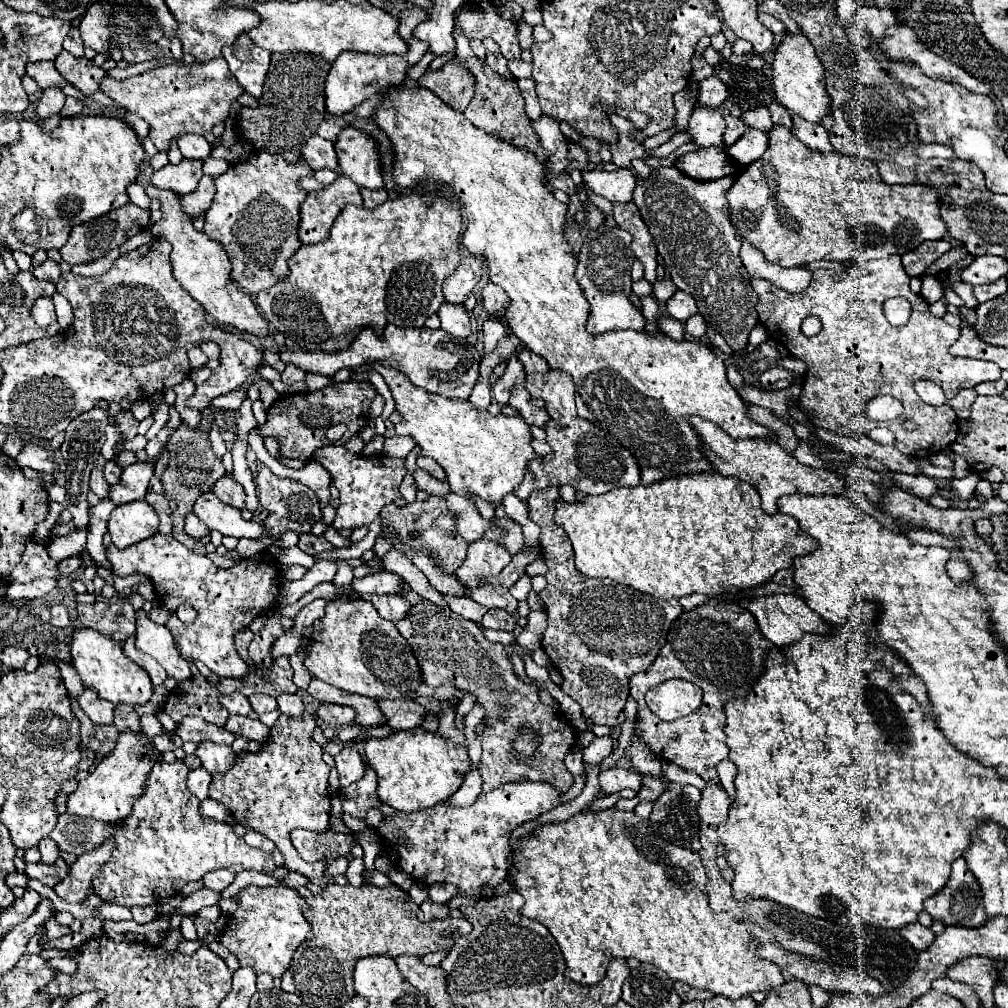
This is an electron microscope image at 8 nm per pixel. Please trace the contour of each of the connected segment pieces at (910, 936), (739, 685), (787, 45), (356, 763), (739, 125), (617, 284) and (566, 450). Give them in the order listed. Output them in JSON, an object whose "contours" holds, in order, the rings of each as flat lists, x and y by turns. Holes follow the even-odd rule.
{"contours":[[[919,922,901,928,899,934,905,936,905,940,907,940,915,950,923,950,923,948,927,948,927,946,935,940,935,934,933,934,929,928,921,926]],[[711,598,703,606,683,610,683,614,673,622,667,634,667,644,651,664,651,670,639,672,631,678,631,696,639,708,637,730,641,732,643,742,651,746,659,760,675,762,685,770,697,772,703,780,719,782,715,766,729,754,723,732,723,702,727,702,731,696,747,696,751,682,761,676,765,656,771,648,773,644,763,638,755,618,733,602],[675,654,679,654,679,658],[687,668,695,668,695,674],[670,679,683,679,697,684,703,690,703,698,697,712,675,722,663,722,649,710,645,694]],[[799,30,795,34,787,32,775,52,775,60,773,60,773,88,775,88,775,96,777,102,781,102,787,110,791,110,791,114,799,114,801,118,809,120,809,122,821,122,823,116,831,114,831,98,825,92,825,70,823,64,819,62,811,42,807,40,807,36]],[[353,746,341,748,341,752,335,756,337,772,339,772,339,784,349,786,363,778,365,774,365,762,361,760,359,752]],[[725,116,725,122,727,122,727,128,725,128,725,134,723,134,723,144,731,146,735,140,739,140,743,136,747,126,735,116]],[[601,226,587,234,587,240,579,252,579,264,575,276,585,292,585,298,591,304,591,316,587,322,587,332,603,334,605,330,643,330,645,318,643,314,631,304,631,266,635,256,631,252,633,236,621,228,607,228]],[[549,370,547,374,527,374,525,388,531,396,545,400,545,408,549,414,549,422,545,428,547,444,553,448,551,454,543,458,531,460,529,474,525,476,523,484,515,488,515,496,523,502,527,502,529,494,539,488,547,486,563,486,569,484,577,492,587,494,605,494,619,486,637,486,641,484,639,476,639,464,635,464,635,456,627,452,619,442,615,444,613,436,607,436,597,424,591,424,589,420,583,420,575,410,575,388,571,376,567,372]]]}

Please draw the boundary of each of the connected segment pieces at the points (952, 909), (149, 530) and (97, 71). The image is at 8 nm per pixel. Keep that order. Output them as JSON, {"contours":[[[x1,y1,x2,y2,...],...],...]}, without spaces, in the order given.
{"contours":[[[963,856,955,860,953,872,939,894,927,898,923,908,935,920,943,920,947,926,975,928,987,920,983,908,983,892,973,872,967,868]],[[137,500,117,506,111,512,107,526,113,544,117,548,127,548,157,534,159,518,145,500]],[[63,50,55,60,57,72,71,84,75,86,81,94,91,96,99,90,99,84,103,82,105,70,91,64,87,58,77,58,75,54]]]}

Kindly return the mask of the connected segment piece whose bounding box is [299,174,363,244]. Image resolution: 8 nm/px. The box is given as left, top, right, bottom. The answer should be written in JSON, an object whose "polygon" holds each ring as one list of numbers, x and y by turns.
{"polygon":[[343,174,323,190,309,192,299,206,299,242,315,244,327,240,329,228,347,204,363,206,363,198,357,184]]}

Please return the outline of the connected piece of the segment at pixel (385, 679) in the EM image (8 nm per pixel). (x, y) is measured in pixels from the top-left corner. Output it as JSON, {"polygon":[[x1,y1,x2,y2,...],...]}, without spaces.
{"polygon":[[361,598,327,604,325,616,313,622,311,644,303,664,315,678,373,700,407,698,421,684,419,662,407,640,393,622,381,618,375,606]]}

